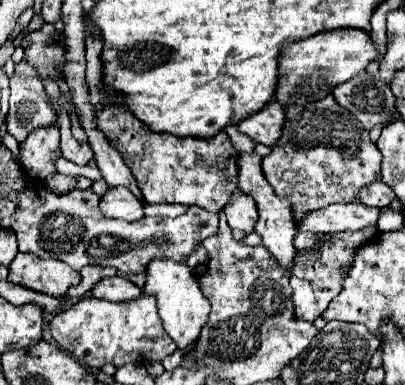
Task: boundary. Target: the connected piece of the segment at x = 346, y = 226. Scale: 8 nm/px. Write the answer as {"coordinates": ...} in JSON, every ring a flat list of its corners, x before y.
{"coordinates":[[328,204,326,208,310,212,306,220,296,220,298,232,344,232,362,230,376,224,380,208,370,208,364,204]]}

